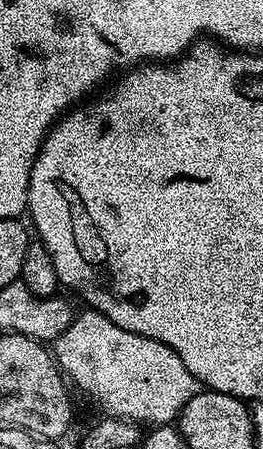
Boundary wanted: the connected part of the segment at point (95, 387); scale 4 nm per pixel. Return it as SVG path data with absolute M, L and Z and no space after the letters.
M90 308L84 311L80 311L69 328L51 344L56 365L64 375L91 396L110 417L133 419L135 422L149 426L174 423L185 404L201 389L201 384L184 367L181 358L160 341L118 328L117 324L113 324L103 313Z

